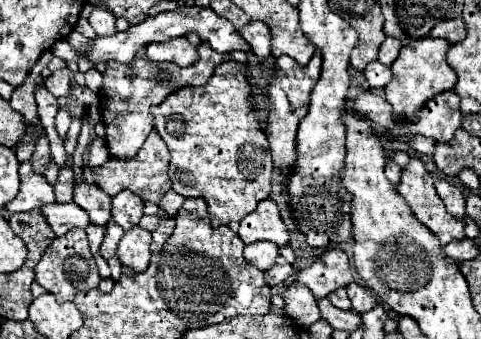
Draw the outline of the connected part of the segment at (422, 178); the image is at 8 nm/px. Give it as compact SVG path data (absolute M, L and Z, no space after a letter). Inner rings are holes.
M413 157L411 163L403 169L401 183L399 183L397 191L399 191L399 195L407 201L407 205L409 205L411 211L413 211L413 215L415 215L431 233L437 235L437 239L441 241L441 245L447 245L447 243L451 243L453 239L455 239L455 241L465 239L465 219L463 219L463 217L461 217L461 219L453 219L453 217L447 213L447 207L443 205L443 199L437 195L435 185L433 185L433 179L431 179L431 175L427 173L427 169L425 169L425 165L423 165L421 159Z

